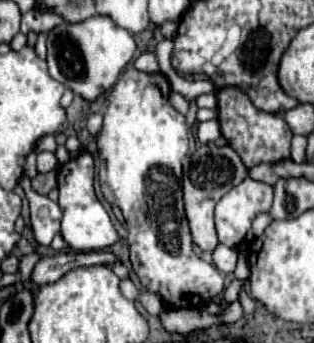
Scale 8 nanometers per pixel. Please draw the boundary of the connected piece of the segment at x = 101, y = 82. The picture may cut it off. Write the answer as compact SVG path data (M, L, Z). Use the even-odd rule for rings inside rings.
M94 16L80 24L60 24L48 34L50 76L86 102L94 102L98 96L108 94L118 82L118 76L132 62L134 54L136 42L132 34L106 16Z

